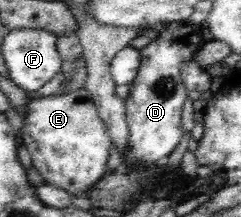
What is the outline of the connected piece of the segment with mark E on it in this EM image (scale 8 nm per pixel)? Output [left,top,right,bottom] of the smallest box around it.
[22,88,112,201]

